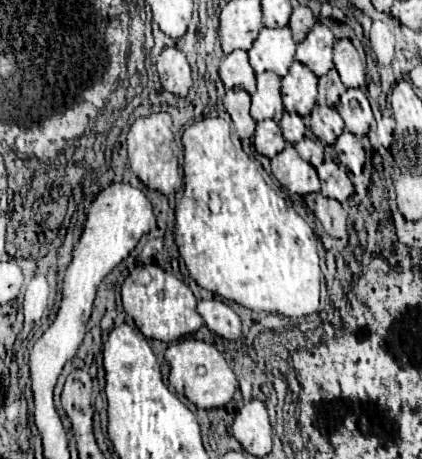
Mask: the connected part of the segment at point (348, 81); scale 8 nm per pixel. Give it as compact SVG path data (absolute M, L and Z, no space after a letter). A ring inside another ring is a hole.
M343 38L343 40L335 42L333 64L341 76L341 82L347 88L359 88L365 84L365 64L361 62L351 40Z

